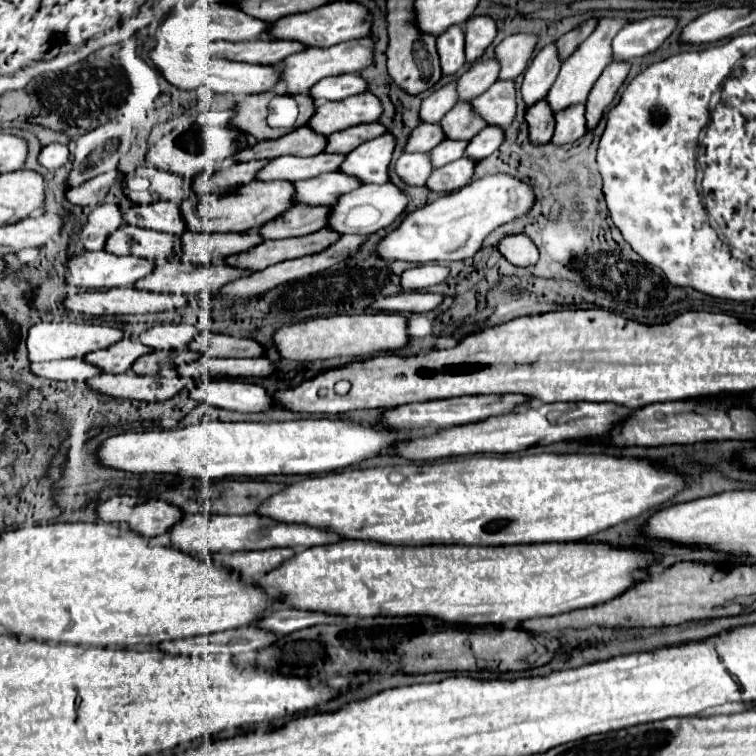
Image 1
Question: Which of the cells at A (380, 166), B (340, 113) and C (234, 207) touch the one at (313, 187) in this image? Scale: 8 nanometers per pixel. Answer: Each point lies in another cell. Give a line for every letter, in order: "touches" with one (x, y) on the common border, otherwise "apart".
A: touches (351, 175)
B: apart
C: touches (294, 193)

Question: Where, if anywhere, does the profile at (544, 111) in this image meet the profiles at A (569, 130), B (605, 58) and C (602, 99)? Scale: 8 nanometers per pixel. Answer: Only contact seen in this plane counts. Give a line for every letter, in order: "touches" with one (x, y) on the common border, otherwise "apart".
A: touches (553, 129)
B: touches (550, 106)
C: apart

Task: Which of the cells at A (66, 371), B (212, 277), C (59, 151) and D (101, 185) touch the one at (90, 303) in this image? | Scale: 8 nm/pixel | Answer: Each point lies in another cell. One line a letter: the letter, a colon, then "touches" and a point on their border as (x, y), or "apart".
A: apart
B: touches (151, 290)
C: apart
D: apart

